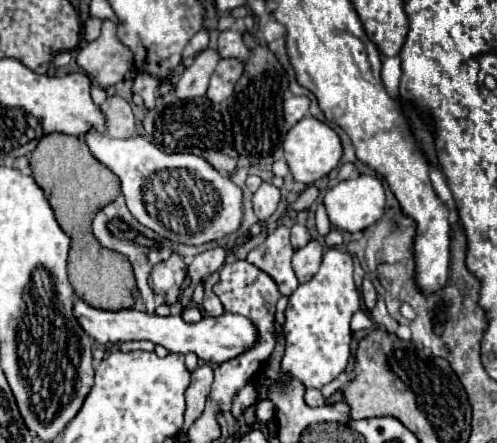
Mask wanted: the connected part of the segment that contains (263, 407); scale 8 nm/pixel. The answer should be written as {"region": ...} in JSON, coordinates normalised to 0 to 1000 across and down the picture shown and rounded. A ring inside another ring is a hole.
{"region":[[[527,903],[519,912],[519,926],[515,926],[515,939],[519,939],[519,953],[539,953],[547,939],[551,939],[551,912],[543,903]]]}

